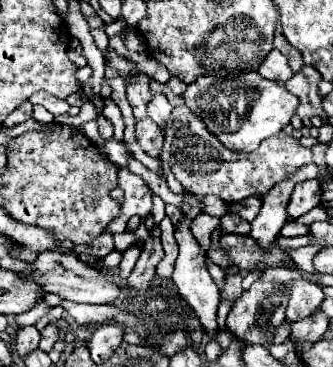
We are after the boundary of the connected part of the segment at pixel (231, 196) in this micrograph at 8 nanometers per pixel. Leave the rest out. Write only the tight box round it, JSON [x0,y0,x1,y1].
[160,105,312,203]

